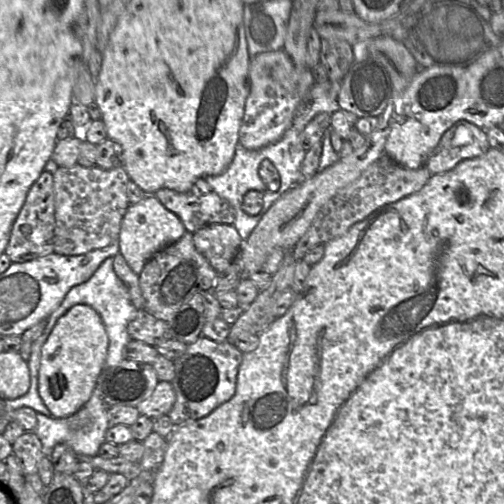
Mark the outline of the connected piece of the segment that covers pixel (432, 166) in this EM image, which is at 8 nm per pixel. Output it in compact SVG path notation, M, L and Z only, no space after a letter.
M461 121L444 133L423 167L432 175L443 174L464 160L484 155L489 149L486 131Z

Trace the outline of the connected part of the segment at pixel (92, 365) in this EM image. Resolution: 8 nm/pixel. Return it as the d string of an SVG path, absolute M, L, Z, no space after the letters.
M76 304L56 322L41 349L38 392L54 418L75 414L89 400L104 369L109 347L103 321L91 306Z

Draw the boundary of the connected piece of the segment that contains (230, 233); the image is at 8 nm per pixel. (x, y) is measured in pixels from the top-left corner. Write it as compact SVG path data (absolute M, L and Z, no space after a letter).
M210 224L193 233L193 243L212 268L222 273L238 258L243 241L232 224Z

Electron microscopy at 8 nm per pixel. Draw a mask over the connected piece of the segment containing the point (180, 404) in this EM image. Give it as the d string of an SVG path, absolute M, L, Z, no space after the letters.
M200 336L188 344L186 352L173 360L175 376L171 381L176 394L175 403L167 414L175 426L209 415L215 408L233 397L243 353L231 342L215 342Z

